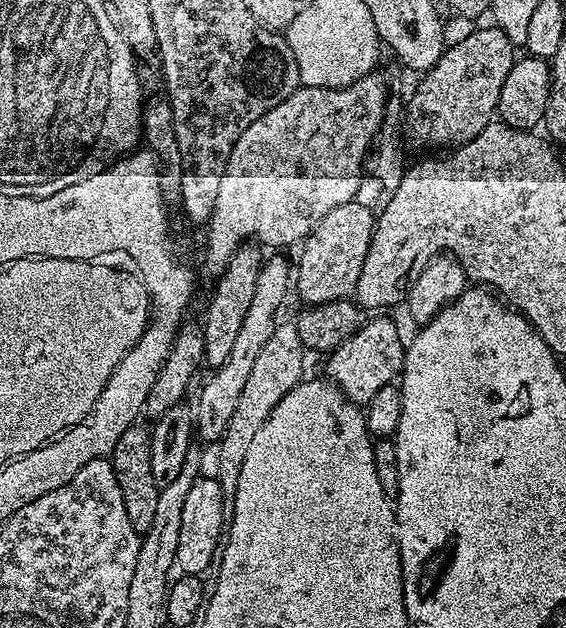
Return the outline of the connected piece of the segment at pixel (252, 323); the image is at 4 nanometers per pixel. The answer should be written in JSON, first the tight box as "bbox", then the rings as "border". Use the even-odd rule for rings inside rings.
{"bbox":[195,254,291,441],"border":[[[273,254],[262,263],[259,270],[259,280],[255,286],[255,294],[251,301],[251,310],[247,310],[247,318],[243,318],[243,327],[235,338],[235,347],[231,354],[227,354],[227,362],[219,366],[212,373],[213,377],[201,388],[195,403],[195,432],[198,437],[205,440],[220,441],[225,433],[227,422],[231,414],[235,414],[235,405],[239,403],[239,394],[243,394],[243,386],[255,367],[255,358],[259,358],[267,338],[271,338],[273,329],[279,323],[277,311],[285,300],[285,295],[291,292],[291,264],[284,260],[284,255]]]}

